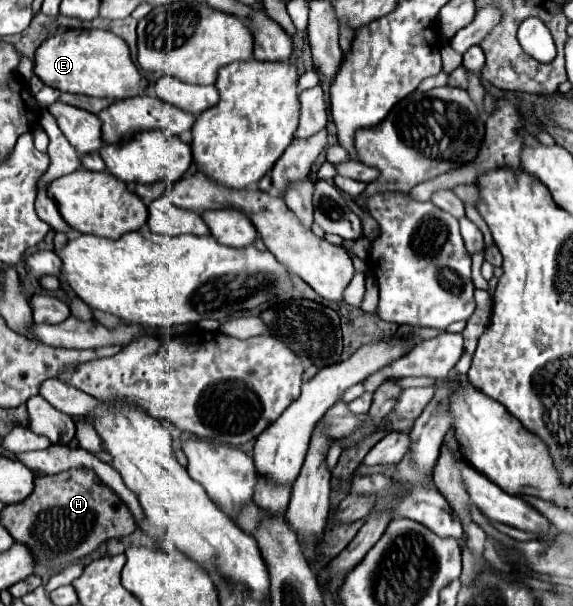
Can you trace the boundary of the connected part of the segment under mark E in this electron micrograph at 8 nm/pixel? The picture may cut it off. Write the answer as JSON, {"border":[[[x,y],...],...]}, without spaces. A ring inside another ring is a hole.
{"border":[[[66,30],[48,36],[34,54],[34,74],[60,92],[86,94],[96,98],[124,100],[140,96],[146,90],[146,80],[140,76],[130,58],[126,42],[108,30]]]}

